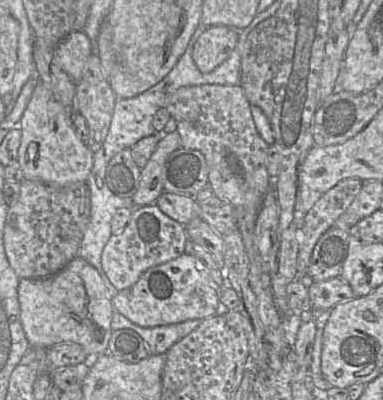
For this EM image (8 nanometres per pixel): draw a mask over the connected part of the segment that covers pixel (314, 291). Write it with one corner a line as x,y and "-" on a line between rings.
341,276
319,282
308,281
308,291
315,312
330,311
338,303
356,297
351,285

